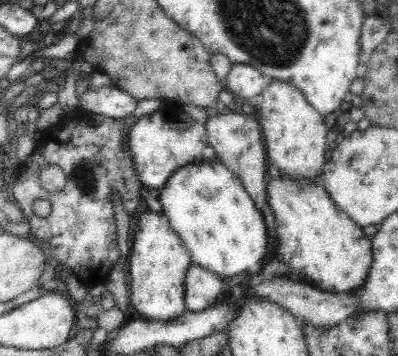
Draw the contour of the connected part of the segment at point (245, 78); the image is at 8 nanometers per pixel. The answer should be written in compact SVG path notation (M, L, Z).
M236 63L226 78L225 88L236 97L256 101L259 99L266 83L259 69L251 64Z

